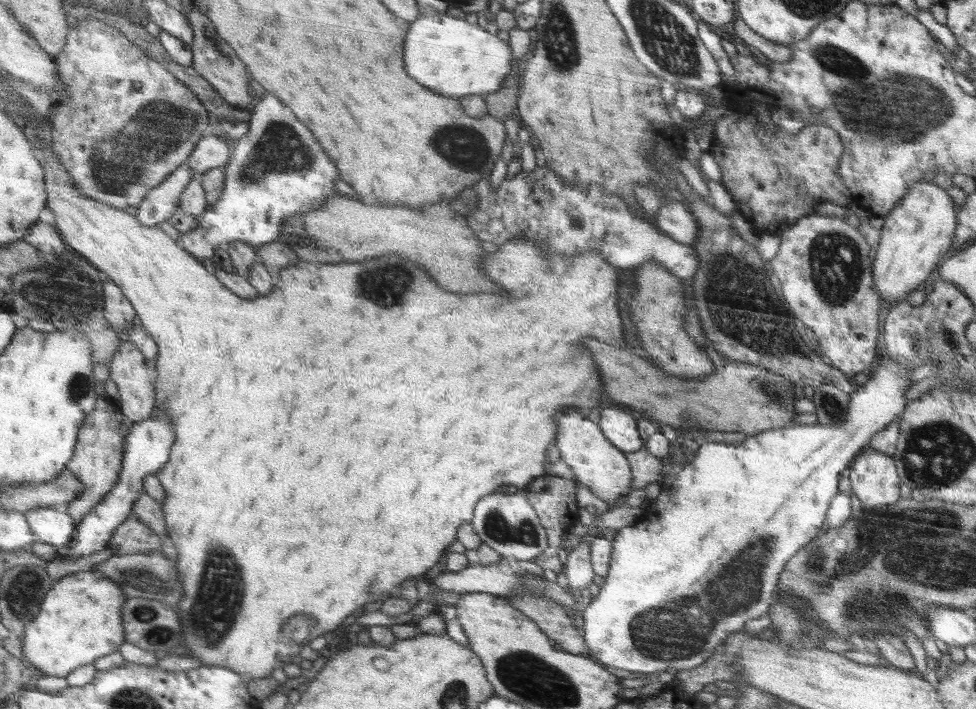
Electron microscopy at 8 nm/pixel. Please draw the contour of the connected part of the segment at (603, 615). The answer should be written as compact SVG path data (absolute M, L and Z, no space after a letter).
M919 356L919 362L904 365L892 361L890 357L882 358L880 365L870 373L867 382L851 393L848 415L842 422L831 425L820 423L812 425L790 424L786 427L770 429L751 437L748 436L740 444L710 442L697 446L698 454L694 456L692 462L683 463L672 475L672 478L661 481L661 483L670 484L670 488L661 491L655 499L645 506L638 525L628 526L616 533L613 541L612 562L609 564L609 575L604 580L604 587L598 596L587 598L580 611L584 621L582 636L585 637L587 648L596 656L596 660L608 667L625 671L636 670L636 673L643 674L658 673L658 670L661 674L666 668L670 668L672 673L692 671L695 667L705 663L709 656L713 655L713 651L724 643L725 639L729 638L730 634L742 631L749 620L766 615L774 604L780 574L784 571L790 558L822 533L822 526L825 523L831 500L839 491L839 478L842 470L848 468L854 458L862 452L862 448L870 446L870 440L878 432L884 430L894 420L900 419L902 412L906 411L906 390L914 384L914 381L908 377L908 372L922 365L925 361L925 356Z

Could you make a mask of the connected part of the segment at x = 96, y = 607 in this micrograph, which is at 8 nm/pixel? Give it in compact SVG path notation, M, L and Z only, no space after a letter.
M79 572L60 579L55 588L47 595L41 613L28 625L26 635L22 638L23 651L28 664L39 669L39 676L58 676L68 678L72 672L82 666L96 664L102 657L118 652L127 641L126 624L122 618L122 608L128 597L118 582L108 579L101 573Z

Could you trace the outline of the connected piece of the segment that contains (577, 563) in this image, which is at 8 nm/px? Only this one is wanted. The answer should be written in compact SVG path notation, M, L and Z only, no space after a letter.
M580 542L574 546L574 551L570 552L566 558L566 572L568 586L572 593L586 596L589 586L594 582L595 573L590 563L590 544Z

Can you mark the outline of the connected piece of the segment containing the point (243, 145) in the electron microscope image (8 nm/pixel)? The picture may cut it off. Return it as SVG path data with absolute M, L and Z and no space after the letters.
M258 92L256 99L248 132L235 142L233 158L225 168L227 186L224 197L220 202L212 204L210 210L200 217L198 230L182 235L184 248L202 262L204 259L216 260L216 250L234 241L242 241L255 248L276 241L282 231L282 223L290 215L318 209L322 201L337 191L333 181L340 178L338 168L322 152L310 130L274 94Z

